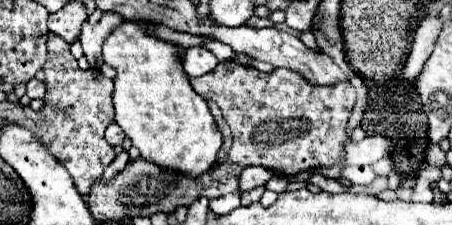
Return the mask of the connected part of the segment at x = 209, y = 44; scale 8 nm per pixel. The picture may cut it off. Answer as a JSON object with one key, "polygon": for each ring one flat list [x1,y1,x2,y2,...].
{"polygon":[[207,40,202,44,203,47,211,51,219,62,233,59,235,52,230,46,220,43,219,41]]}

